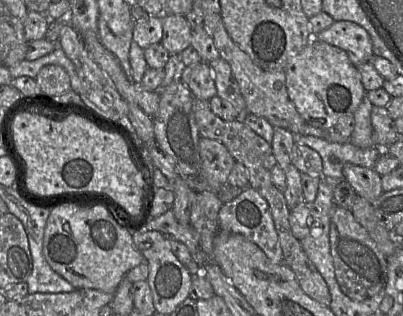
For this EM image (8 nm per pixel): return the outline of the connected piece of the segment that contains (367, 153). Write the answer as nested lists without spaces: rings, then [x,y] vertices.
[[[294,135],[294,141],[307,145],[319,153],[322,159],[321,175],[340,180],[345,180],[342,172],[344,164],[349,163],[374,169],[376,161],[383,151],[376,147],[359,148],[349,141],[334,143],[313,135]]]

